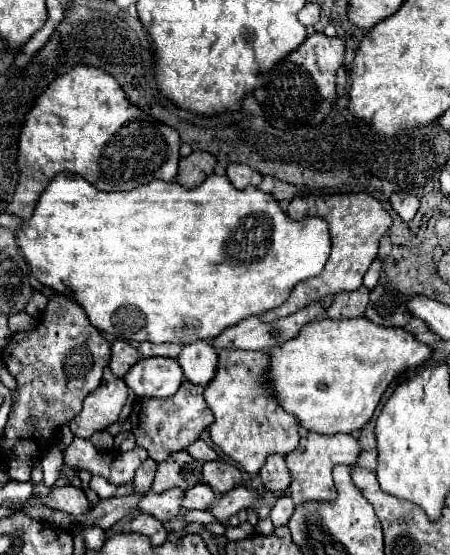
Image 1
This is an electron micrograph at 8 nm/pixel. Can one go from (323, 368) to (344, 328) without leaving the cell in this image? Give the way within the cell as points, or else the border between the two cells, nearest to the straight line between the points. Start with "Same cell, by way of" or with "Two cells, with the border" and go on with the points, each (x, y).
Same cell, by way of (336, 350)

